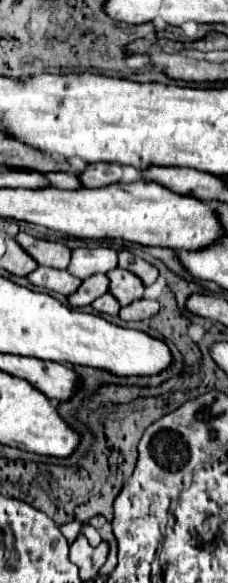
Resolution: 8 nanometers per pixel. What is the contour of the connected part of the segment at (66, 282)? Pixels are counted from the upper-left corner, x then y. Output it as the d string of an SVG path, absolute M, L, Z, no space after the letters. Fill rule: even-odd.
M40 267L34 273L28 275L30 283L36 287L44 287L48 291L56 291L62 295L72 295L76 293L76 289L80 287L82 279L74 277L68 271L60 271L60 269L50 269L50 267Z

